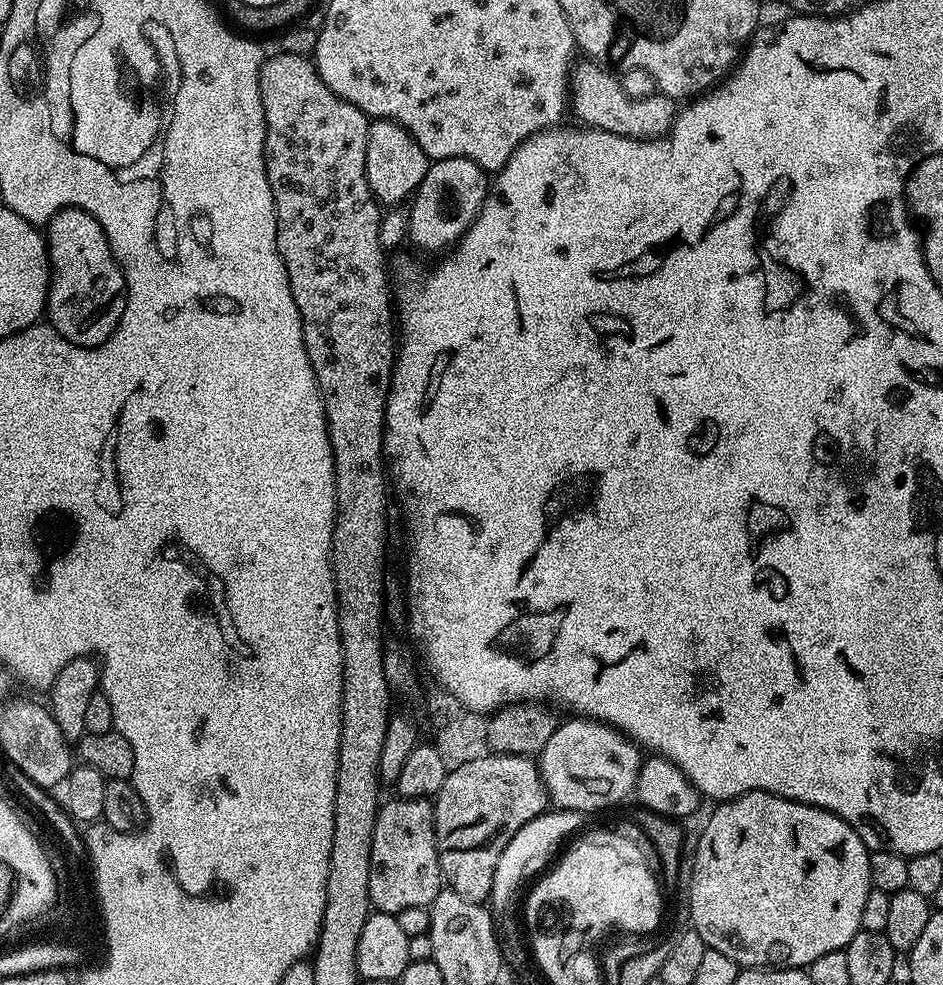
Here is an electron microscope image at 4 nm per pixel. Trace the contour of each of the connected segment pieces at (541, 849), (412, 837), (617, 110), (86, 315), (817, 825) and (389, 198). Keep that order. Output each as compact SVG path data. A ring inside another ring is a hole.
M545 810L538 818L526 822L526 826L522 826L522 830L518 830L518 834L510 838L506 850L502 850L502 858L498 858L498 870L494 870L490 897L490 911L493 917L500 918L507 914L508 903L511 902L512 895L519 890L520 883L528 879L531 881L537 874L543 873L553 863L557 853L561 851L560 843L571 832L578 831L583 820L586 820L586 816L582 812Z
M395 798L381 803L374 822L374 846L370 850L370 898L378 912L393 914L410 906L428 908L442 891L436 849L436 810L428 798Z
M584 58L581 61L581 64L579 61L570 73L570 110L580 119L577 121L581 125L601 128L603 132L629 136L635 140L655 140L657 136L667 136L676 120L677 101L663 94L637 100L630 98L621 86L620 76L615 71L591 58Z
M77 207L64 208L48 221L46 247L50 265L46 305L47 323L70 342L83 348L97 348L112 337L112 332L118 326L128 301L126 295L128 284L124 280L124 271L120 269L120 263L116 261L116 253L113 252L100 223L89 212L83 212Z
M747 792L735 796L732 800L717 803L708 821L703 821L701 838L698 842L694 858L693 878L686 887L688 893L688 912L692 915L691 927L702 938L708 947L718 950L718 954L726 954L726 958L734 958L734 962L745 968L798 968L807 969L814 958L822 958L822 954L830 954L847 949L849 942L859 932L862 922L862 906L866 906L868 893L872 891L870 878L870 849L862 842L856 830L845 820L838 818L825 808L815 808L809 804L799 804L769 792Z
M373 119L369 123L366 138L366 178L372 195L381 205L403 205L415 193L422 178L426 178L429 163L422 146L418 146L407 128L393 120Z

